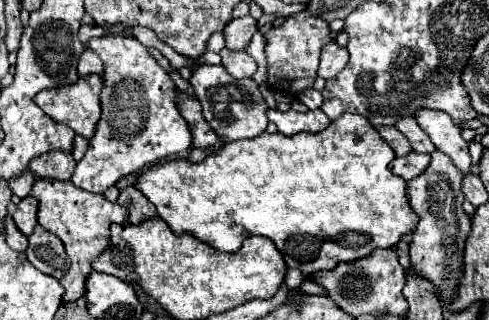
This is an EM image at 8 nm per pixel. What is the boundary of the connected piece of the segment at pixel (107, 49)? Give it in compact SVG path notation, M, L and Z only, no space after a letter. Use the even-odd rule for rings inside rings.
M113 34L113 36L91 38L87 46L105 64L105 74L103 74L105 88L101 92L103 112L101 112L101 120L97 124L95 136L89 140L89 150L85 152L83 160L77 162L71 182L87 192L103 194L107 188L115 186L121 178L187 150L191 146L191 130L175 106L175 92L177 92L175 84L171 82L169 74L155 62L155 58L147 52L147 48L139 40L125 38L121 34Z

